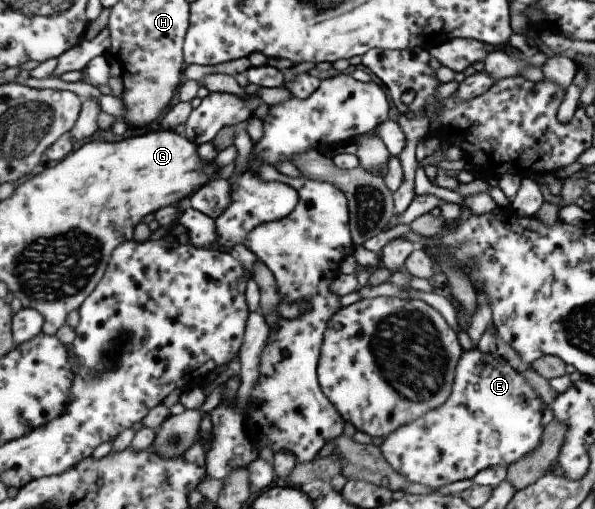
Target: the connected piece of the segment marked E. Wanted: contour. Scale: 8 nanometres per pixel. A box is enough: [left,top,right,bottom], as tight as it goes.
[378,348,543,489]

